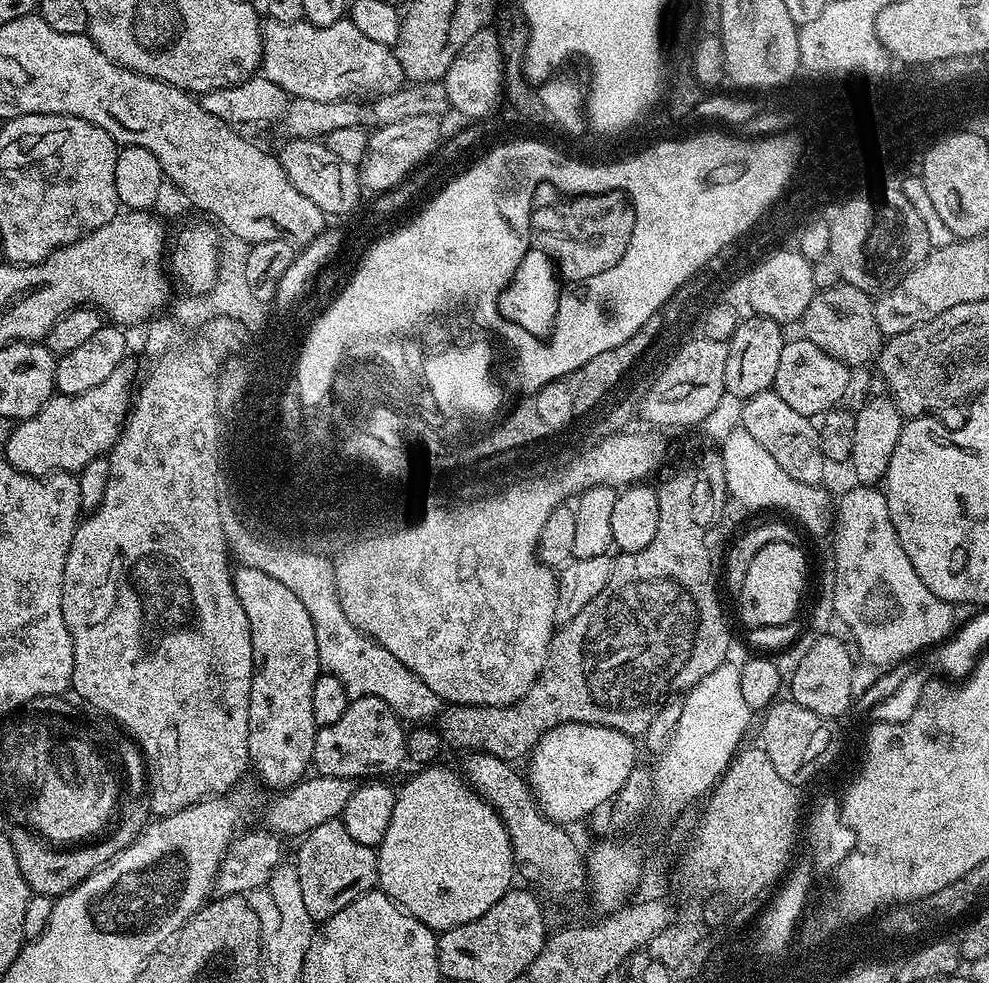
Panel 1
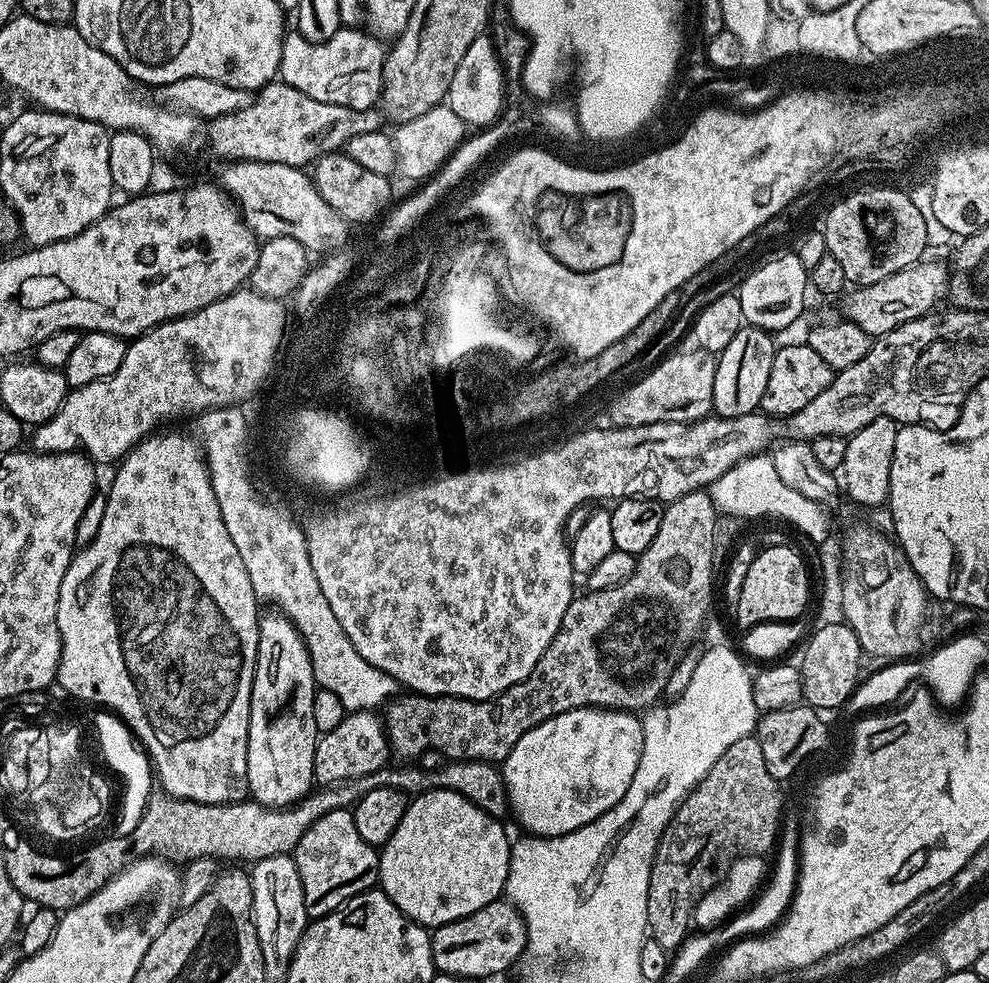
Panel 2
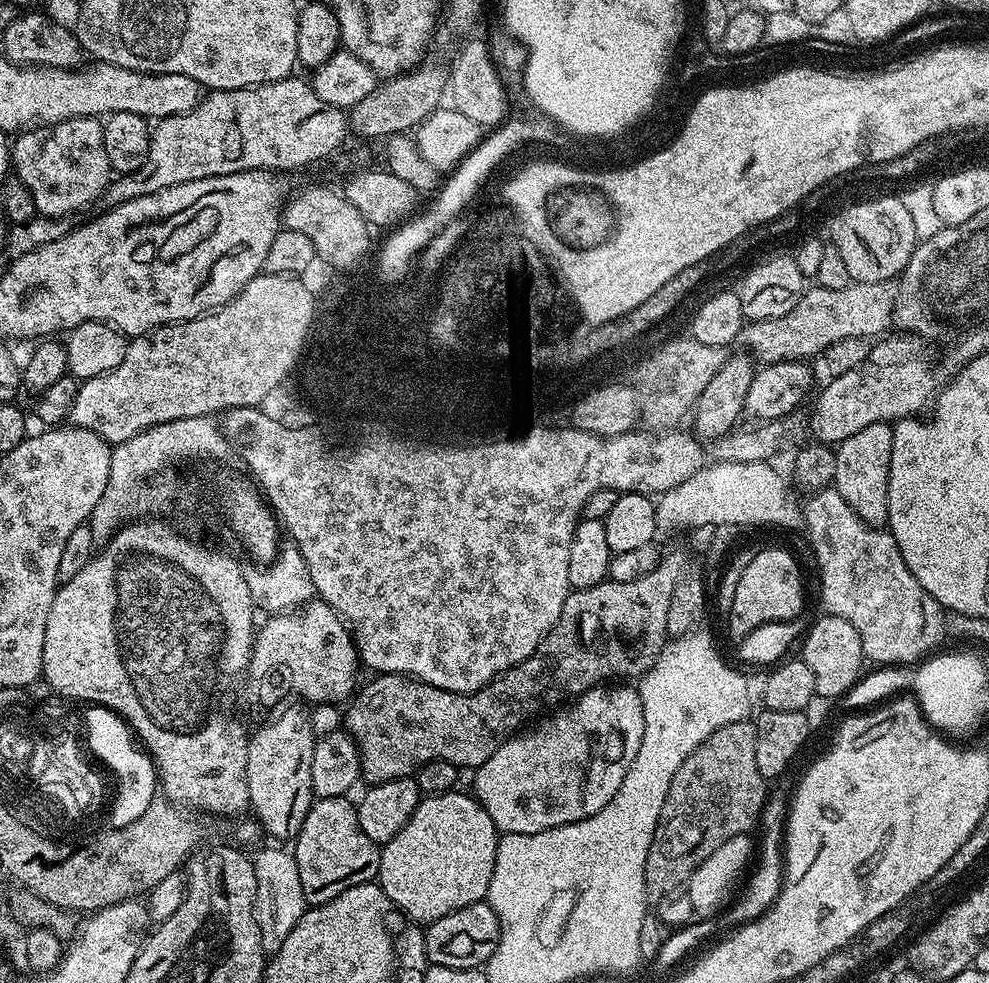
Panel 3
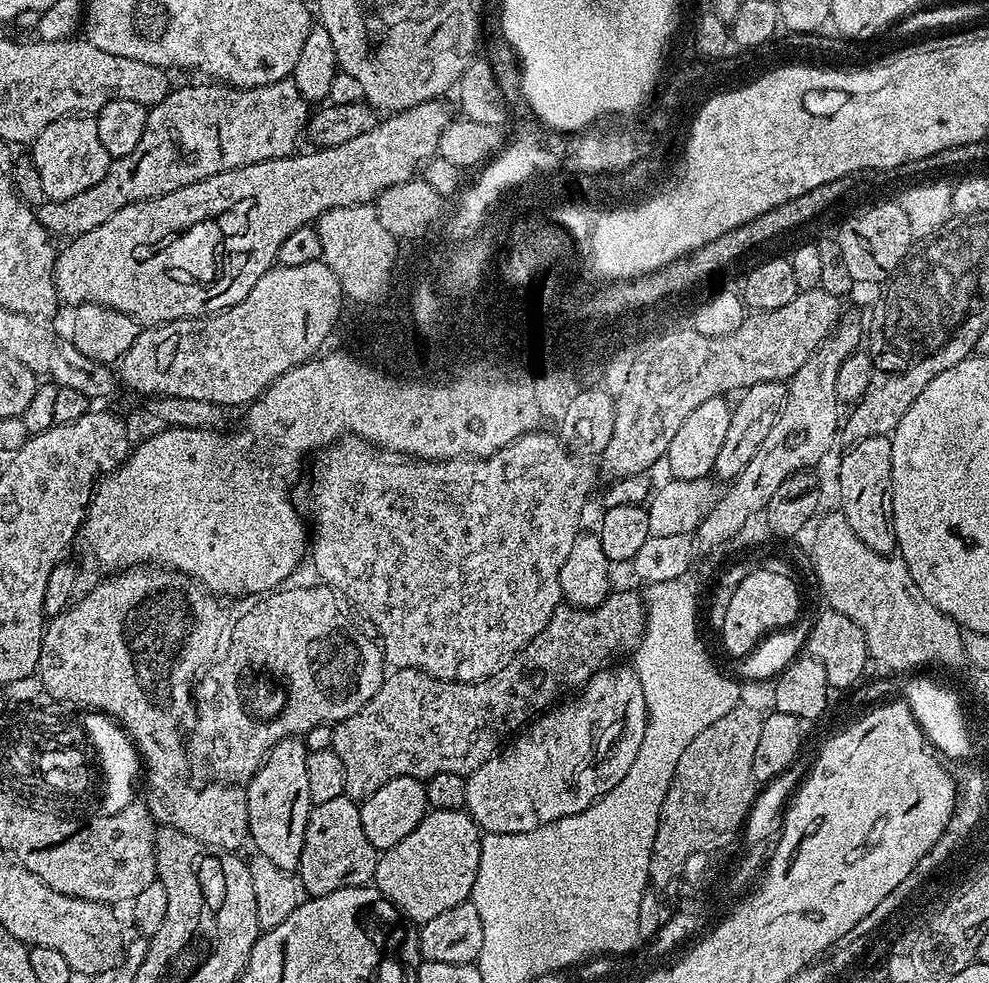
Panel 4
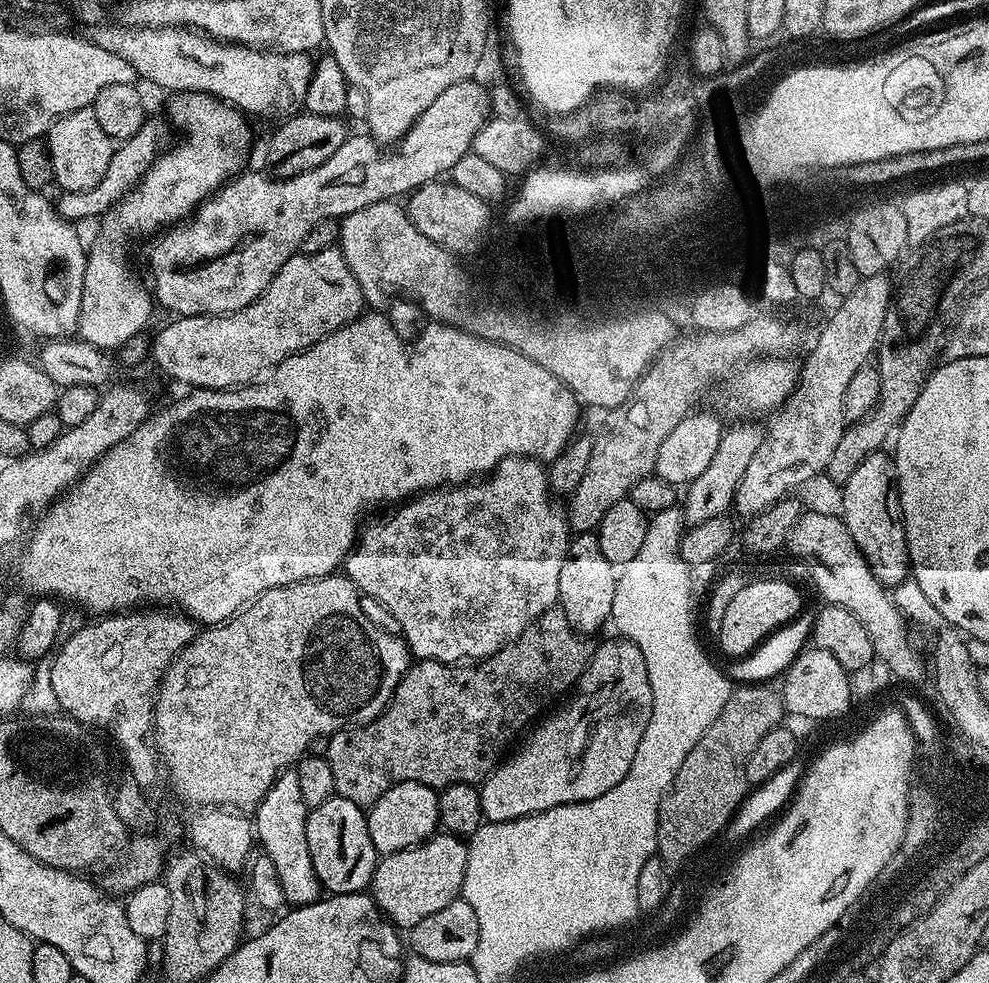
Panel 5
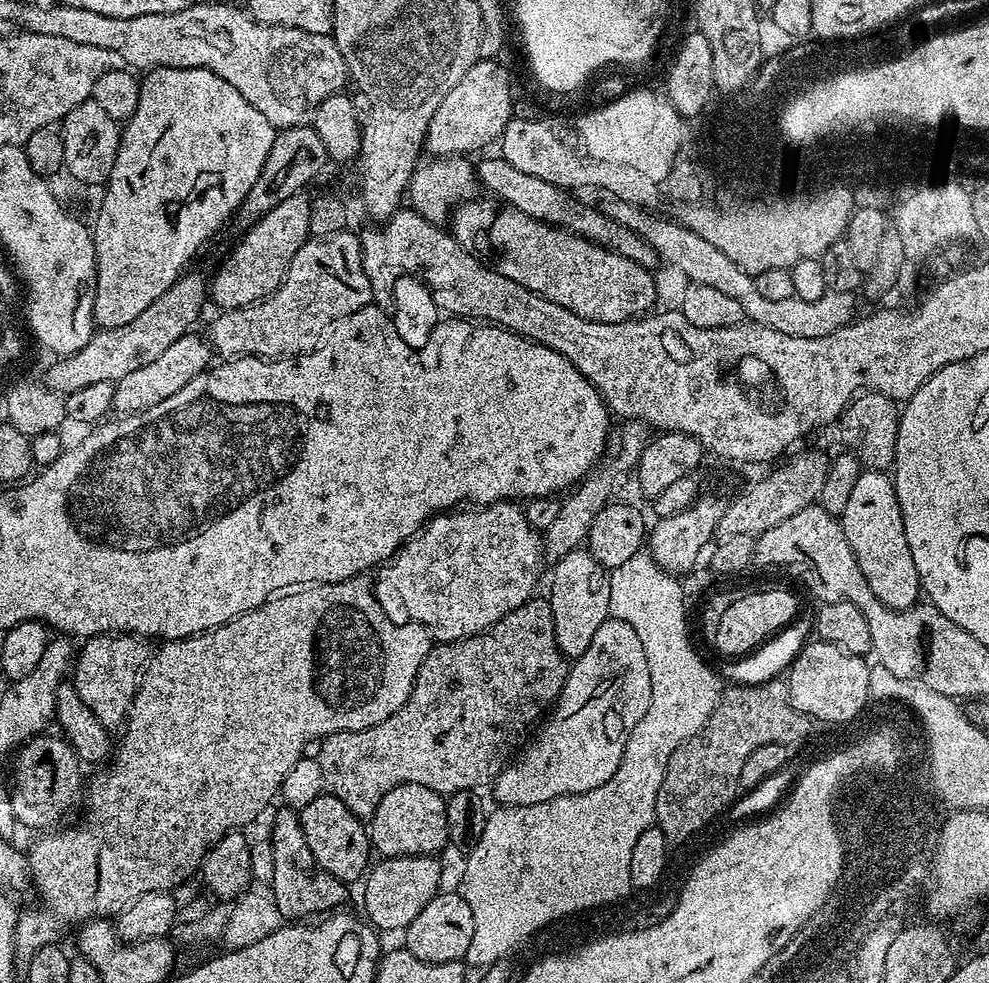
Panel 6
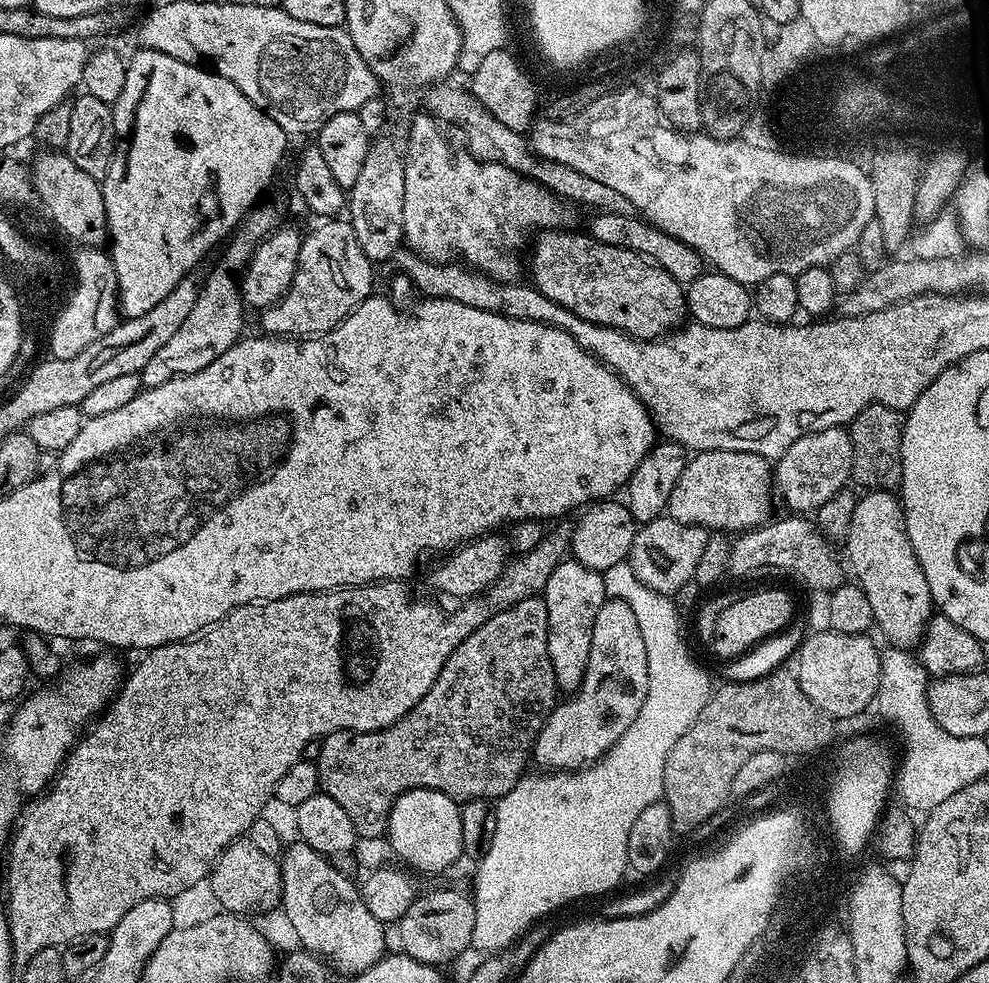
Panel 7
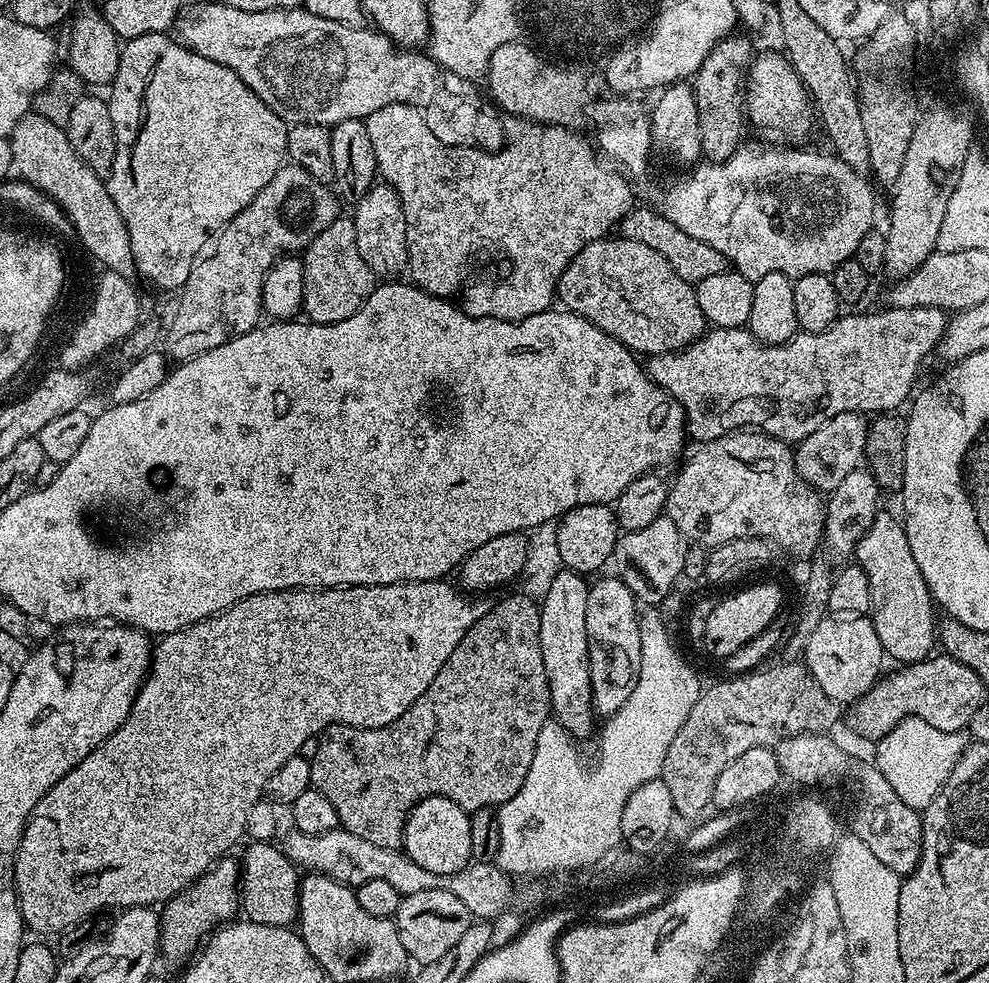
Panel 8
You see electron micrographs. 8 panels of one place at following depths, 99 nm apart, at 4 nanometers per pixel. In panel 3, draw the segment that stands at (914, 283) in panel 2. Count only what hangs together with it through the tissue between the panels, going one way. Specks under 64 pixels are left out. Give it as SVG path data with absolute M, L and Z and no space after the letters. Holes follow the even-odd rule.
M889 282L851 283L842 290L812 286L805 291L794 310L790 310L790 314L745 323L742 340L748 343L747 351L761 365L777 364L780 360L808 362L811 356L819 357L834 342L842 342L842 338L876 338L887 333L893 323L895 305L896 290Z

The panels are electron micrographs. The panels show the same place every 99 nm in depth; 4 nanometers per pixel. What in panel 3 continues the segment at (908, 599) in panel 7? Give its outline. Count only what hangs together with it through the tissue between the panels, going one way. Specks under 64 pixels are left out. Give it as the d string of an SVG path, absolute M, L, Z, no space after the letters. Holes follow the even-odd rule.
M885 422L866 426L866 430L858 430L858 434L850 434L835 449L836 479L834 487L842 498L858 514L858 518L867 524L880 526L888 519L888 467L890 466L890 450L892 449L893 425Z

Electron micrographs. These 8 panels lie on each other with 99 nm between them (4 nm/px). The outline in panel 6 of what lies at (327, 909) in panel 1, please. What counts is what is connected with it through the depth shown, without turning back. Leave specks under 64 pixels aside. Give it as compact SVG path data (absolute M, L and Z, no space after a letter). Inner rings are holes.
M327 794L314 798L310 806L299 809L302 834L306 834L306 846L310 846L310 854L334 878L345 882L359 881L370 867L368 852L370 853L370 832L362 825L361 817L356 816L338 798Z

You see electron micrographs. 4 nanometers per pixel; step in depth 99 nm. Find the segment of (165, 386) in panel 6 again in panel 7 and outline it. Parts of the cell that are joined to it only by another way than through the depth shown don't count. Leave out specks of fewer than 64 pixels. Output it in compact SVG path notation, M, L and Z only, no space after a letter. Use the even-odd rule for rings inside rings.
M216 268L200 284L200 297L194 302L194 310L190 310L186 322L178 326L178 331L170 337L170 342L146 362L146 366L139 372L140 382L144 388L162 386L162 382L170 382L175 376L194 374L214 358L226 354L230 346L234 346L241 339L244 328L244 312L246 305L240 295L240 286L237 277L231 276L224 268Z

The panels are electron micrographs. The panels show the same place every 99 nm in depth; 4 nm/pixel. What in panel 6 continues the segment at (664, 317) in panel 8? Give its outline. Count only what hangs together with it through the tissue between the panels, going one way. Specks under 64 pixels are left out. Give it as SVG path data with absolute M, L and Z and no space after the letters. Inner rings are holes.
M480 199L464 201L450 217L451 236L478 257L480 263L594 322L622 322L651 309L648 307L656 300L656 284L649 269L630 262L630 258L622 258L622 254L607 252L567 228L530 218L530 214L522 214L522 210L503 200Z

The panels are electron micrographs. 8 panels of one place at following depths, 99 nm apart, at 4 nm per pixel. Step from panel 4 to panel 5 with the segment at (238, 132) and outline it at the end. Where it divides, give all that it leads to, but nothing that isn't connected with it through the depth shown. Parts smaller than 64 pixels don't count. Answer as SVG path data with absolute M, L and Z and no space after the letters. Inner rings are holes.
M145 119L144 125L138 130L138 134L134 134L129 140L123 141L113 151L110 166L106 166L106 174L102 174L101 180L95 186L90 186L90 190L61 191L60 197L55 197L54 200L56 210L60 213L61 218L73 222L92 219L95 221L97 218L104 217L114 205L119 204L121 198L140 183L140 179L144 177L146 170L150 170L150 166L155 162L156 157L169 147L168 128L170 129L170 124L167 119L164 120Z

